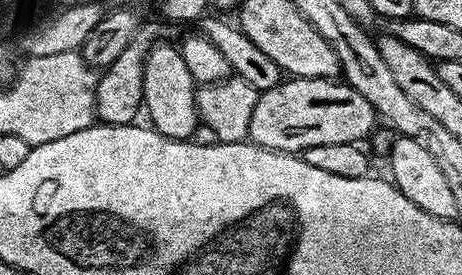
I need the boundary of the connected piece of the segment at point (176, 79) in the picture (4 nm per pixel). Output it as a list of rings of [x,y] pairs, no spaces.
[[[159,42],[151,48],[144,62],[144,112],[150,115],[149,127],[173,140],[190,140],[199,126],[196,85],[182,57],[181,47]]]

